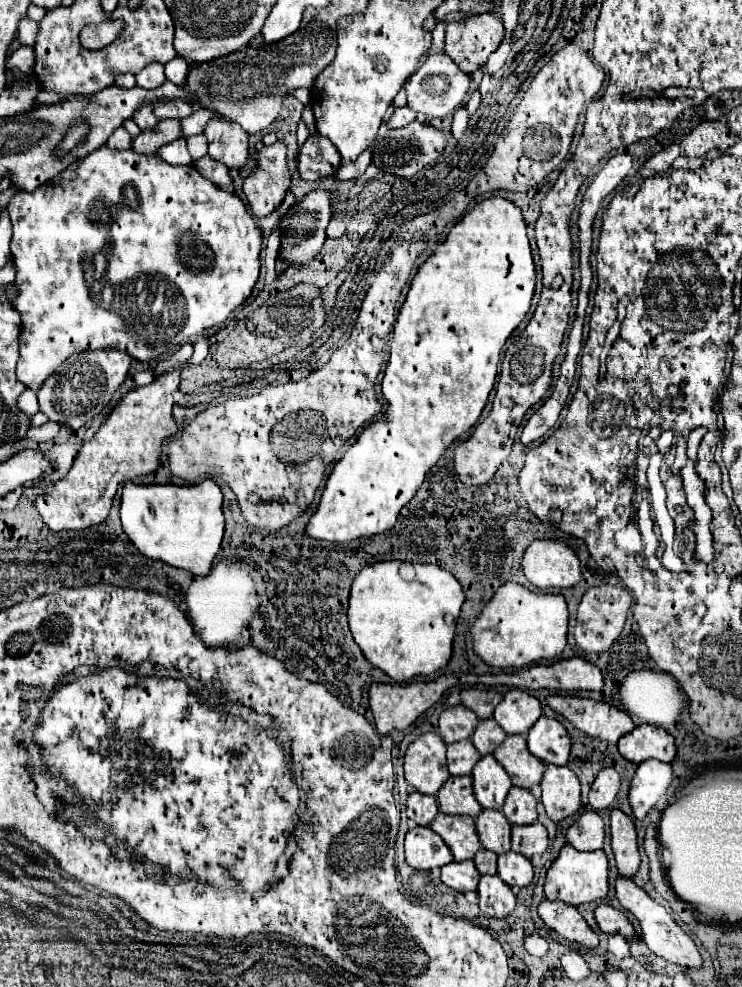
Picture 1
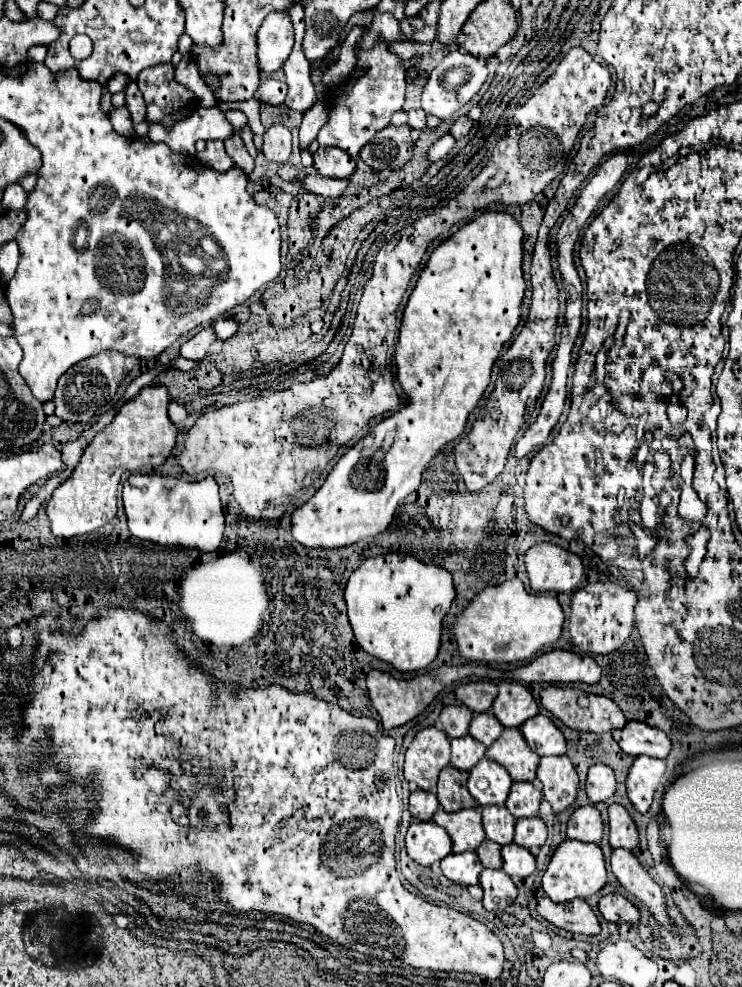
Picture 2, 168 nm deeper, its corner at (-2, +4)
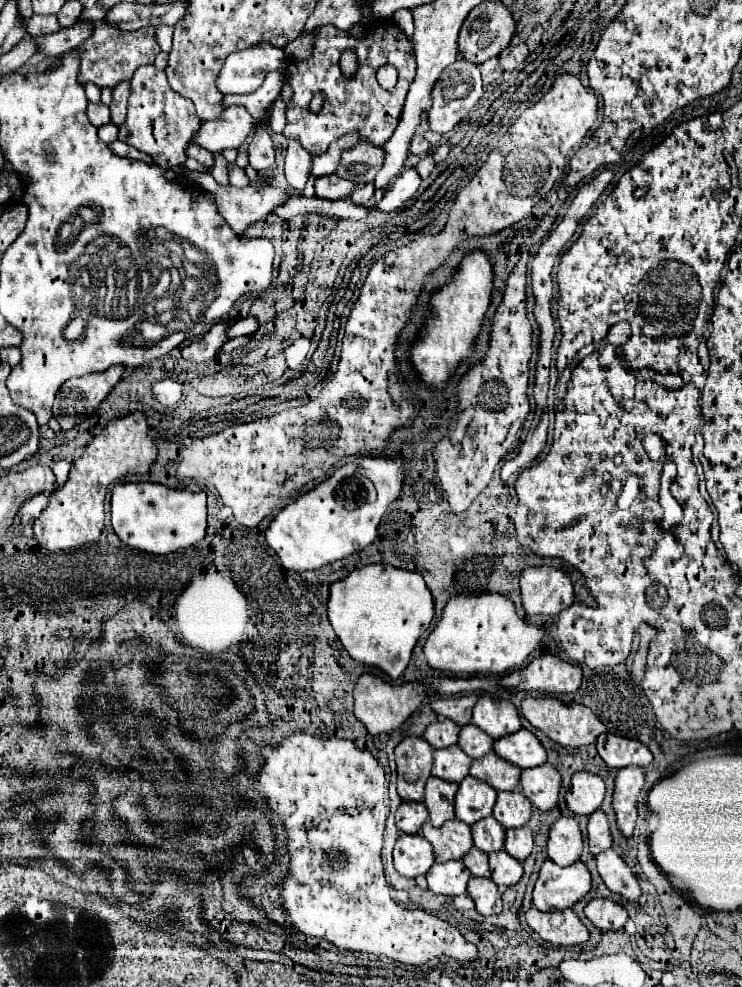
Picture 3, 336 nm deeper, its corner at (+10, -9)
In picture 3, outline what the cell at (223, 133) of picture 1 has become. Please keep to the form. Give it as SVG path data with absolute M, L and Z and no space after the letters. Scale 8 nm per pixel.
M230 166L228 176L230 176L230 184L232 184L232 186L236 186L236 188L244 188L244 186L248 186L248 184L250 184L250 180L248 180L246 172L244 172L242 168L238 168L238 166Z

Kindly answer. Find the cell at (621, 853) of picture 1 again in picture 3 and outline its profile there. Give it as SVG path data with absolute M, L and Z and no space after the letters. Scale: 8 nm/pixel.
M600 808L588 818L588 844L590 844L590 852L594 856L612 846L608 820L606 820L606 814Z

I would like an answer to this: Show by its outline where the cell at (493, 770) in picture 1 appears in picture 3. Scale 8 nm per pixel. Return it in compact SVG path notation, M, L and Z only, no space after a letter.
M466 776L458 788L454 800L454 812L458 820L472 826L474 822L492 814L494 802L496 802L496 790L492 790L486 782Z

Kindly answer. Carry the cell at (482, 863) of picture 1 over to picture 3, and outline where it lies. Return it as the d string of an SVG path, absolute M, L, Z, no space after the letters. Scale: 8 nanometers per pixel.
M472 848L464 858L462 862L466 864L466 868L472 872L472 876L490 876L490 870L488 870L488 856L484 852L480 852L478 848Z

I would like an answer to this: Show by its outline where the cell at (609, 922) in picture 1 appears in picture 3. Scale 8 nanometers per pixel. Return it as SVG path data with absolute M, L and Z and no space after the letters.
M592 898L584 906L584 914L600 930L620 930L628 918L626 908L610 898Z

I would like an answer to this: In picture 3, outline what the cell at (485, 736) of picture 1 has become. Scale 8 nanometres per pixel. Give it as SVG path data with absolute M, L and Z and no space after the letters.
M466 724L460 728L460 736L458 736L458 746L470 756L470 758L482 758L484 754L488 754L492 750L492 736L488 736L486 732L482 732L478 726L474 724Z

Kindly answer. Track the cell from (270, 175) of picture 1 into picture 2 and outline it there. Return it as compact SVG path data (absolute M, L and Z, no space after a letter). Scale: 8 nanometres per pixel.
M272 125L264 133L264 149L268 161L288 161L292 151L292 139L290 131L284 125Z

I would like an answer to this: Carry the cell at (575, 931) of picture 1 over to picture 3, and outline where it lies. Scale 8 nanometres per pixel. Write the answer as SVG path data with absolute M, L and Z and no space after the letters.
M530 908L526 912L528 926L546 942L554 946L572 946L588 942L588 930L574 914L572 908L540 912L538 908Z

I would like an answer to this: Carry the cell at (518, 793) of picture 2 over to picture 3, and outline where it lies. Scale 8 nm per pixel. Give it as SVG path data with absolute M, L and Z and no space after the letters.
M514 790L514 792L498 792L498 800L494 806L494 818L504 828L520 828L530 820L532 804L530 800Z

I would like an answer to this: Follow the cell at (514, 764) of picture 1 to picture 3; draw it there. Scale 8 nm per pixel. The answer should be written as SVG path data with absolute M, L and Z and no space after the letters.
M488 752L484 758L472 760L470 776L488 782L494 790L516 790L520 782L520 768L512 766L510 762L504 762L502 758L496 758L494 752Z

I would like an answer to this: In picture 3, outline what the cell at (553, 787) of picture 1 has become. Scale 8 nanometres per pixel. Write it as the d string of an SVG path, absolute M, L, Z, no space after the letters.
M540 764L536 768L522 770L522 792L538 810L550 810L558 802L560 792L560 774L552 764Z

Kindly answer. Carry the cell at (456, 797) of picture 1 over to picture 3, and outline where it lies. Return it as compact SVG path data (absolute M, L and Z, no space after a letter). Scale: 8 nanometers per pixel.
M430 776L426 782L426 800L430 812L430 822L434 826L442 826L446 820L454 818L454 796L456 796L458 784L440 780L436 776Z

